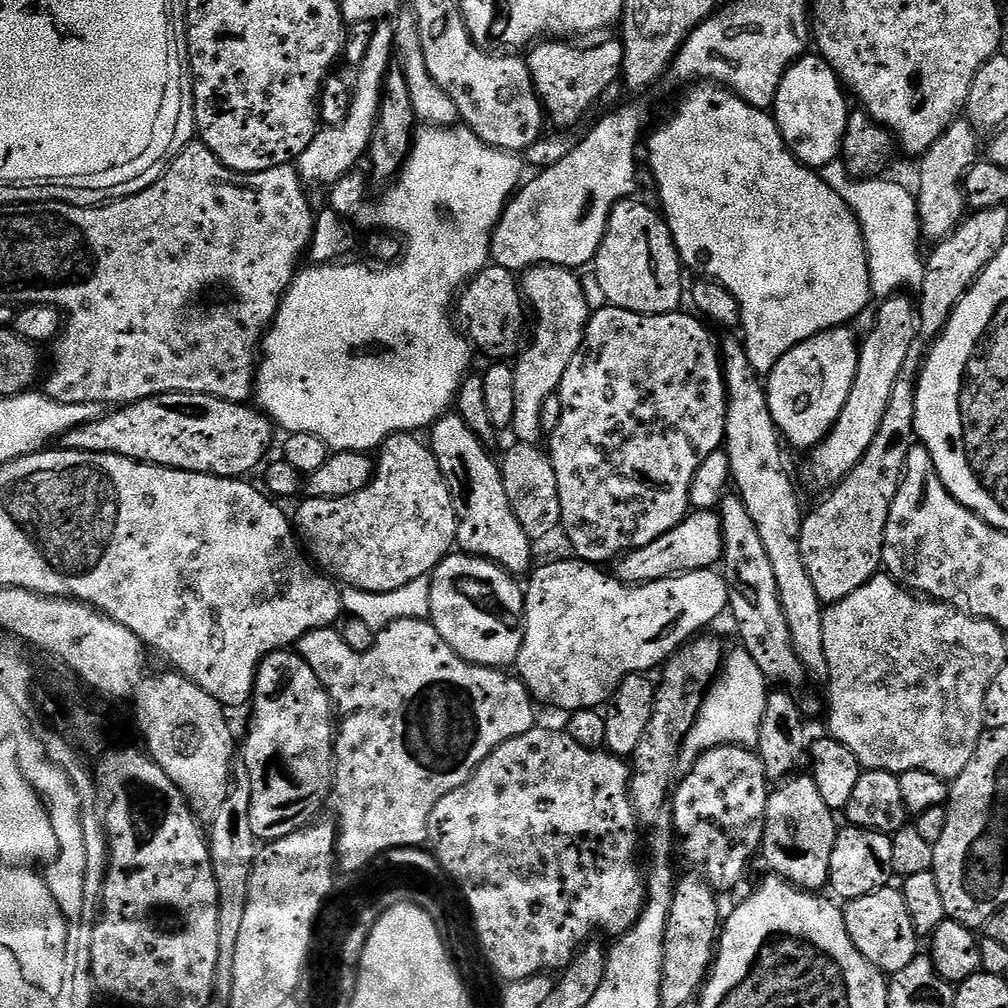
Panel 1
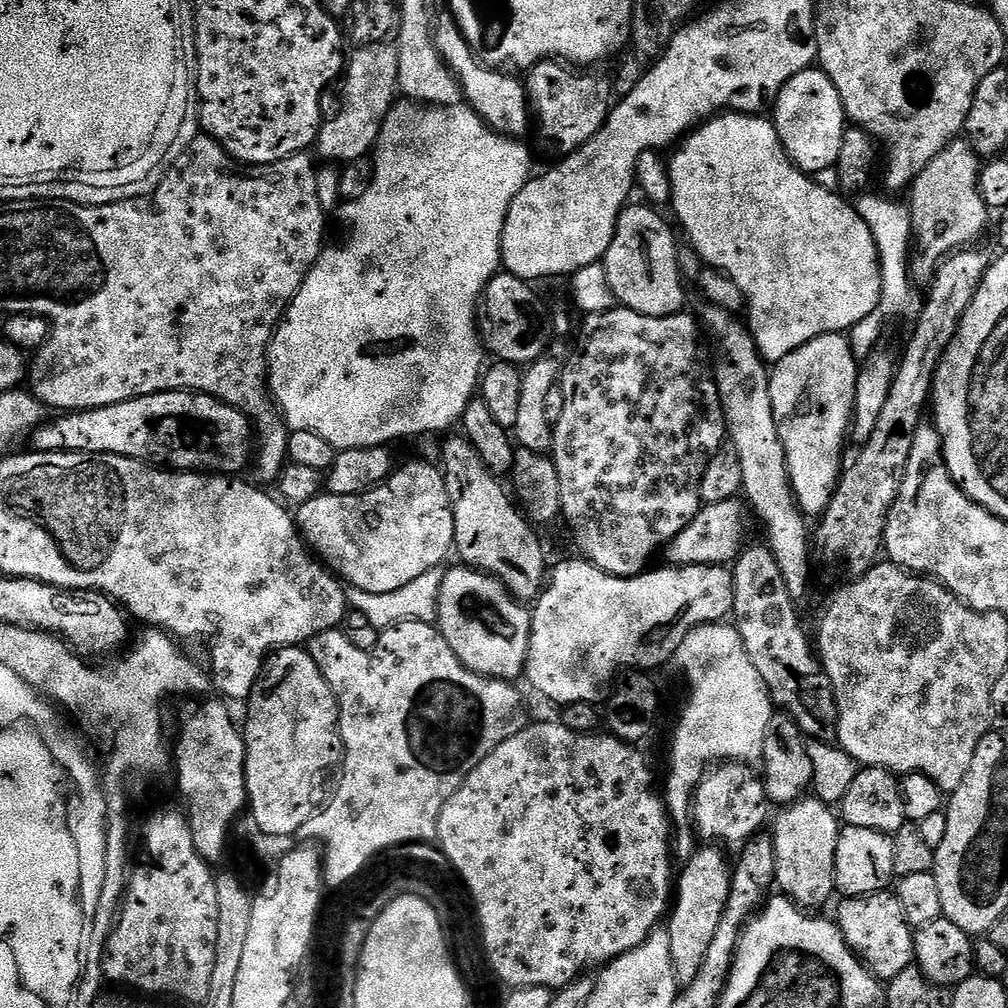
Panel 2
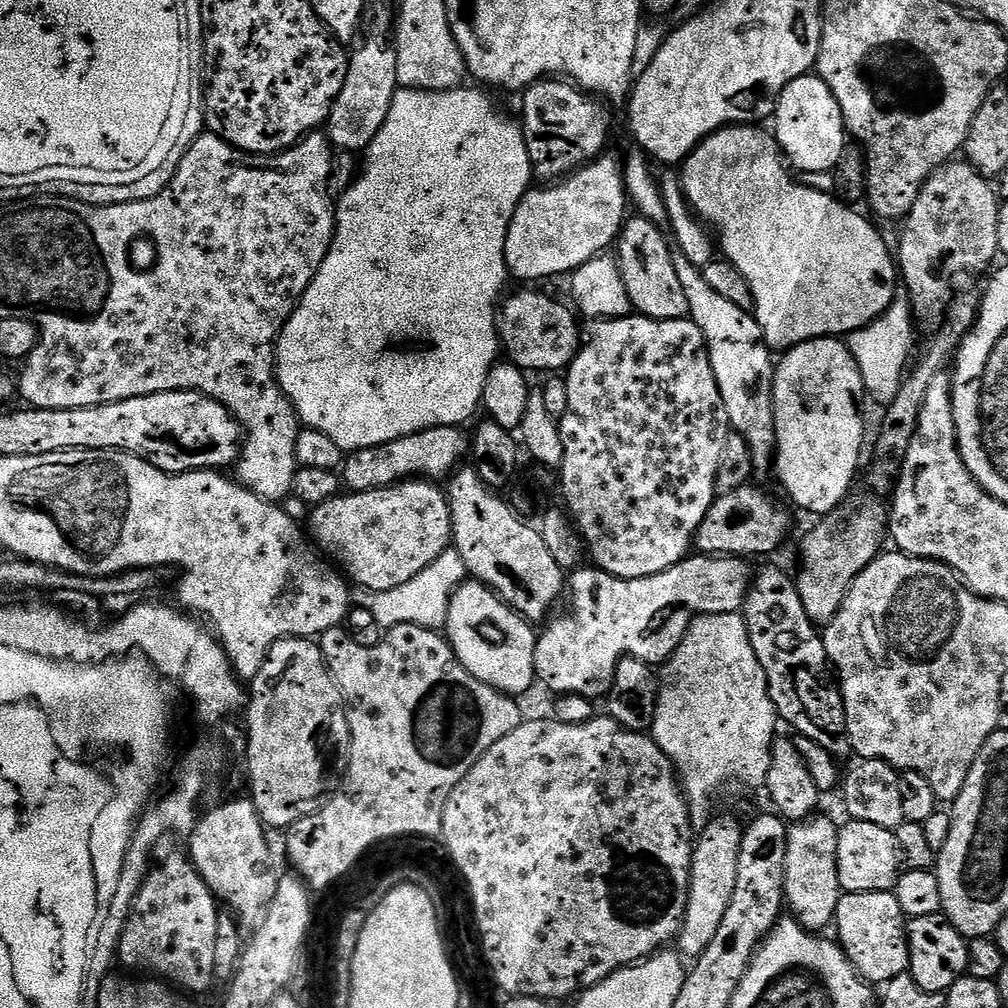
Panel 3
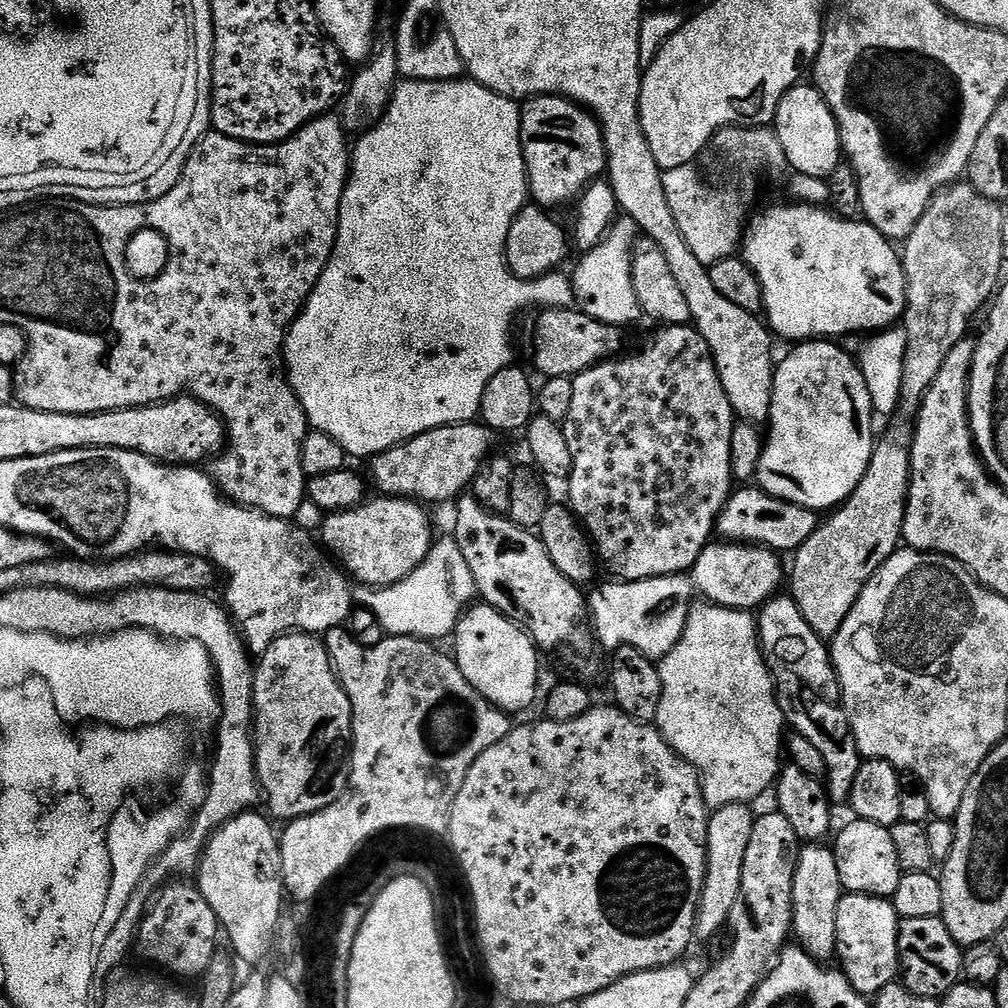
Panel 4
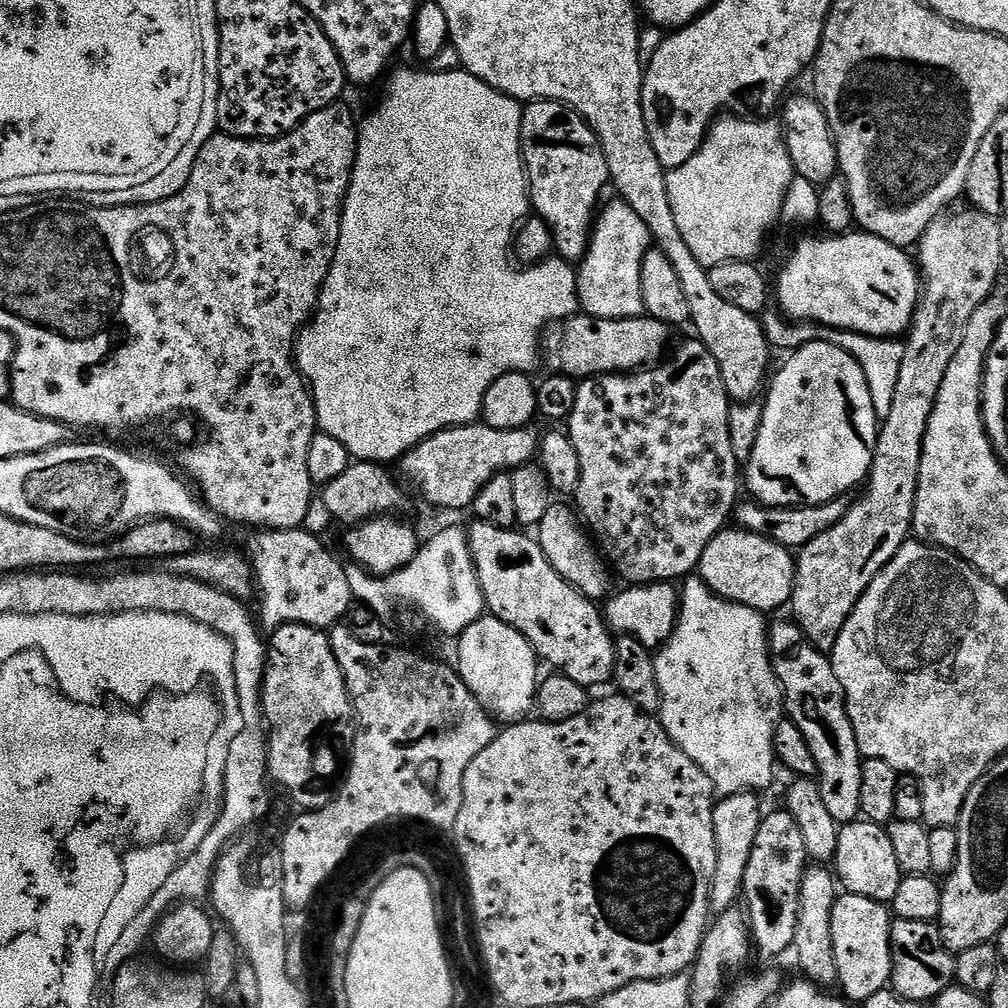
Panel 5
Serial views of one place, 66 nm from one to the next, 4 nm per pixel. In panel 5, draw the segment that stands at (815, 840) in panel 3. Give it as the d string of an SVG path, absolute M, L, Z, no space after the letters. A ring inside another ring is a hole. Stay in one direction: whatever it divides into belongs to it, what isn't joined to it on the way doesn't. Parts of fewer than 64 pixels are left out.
M809 866L802 878L798 926L794 930L792 948L800 963L803 979L809 980L817 988L832 990L837 987L838 966L834 963L834 930L830 930L830 918L834 914L838 880L833 869L828 866Z

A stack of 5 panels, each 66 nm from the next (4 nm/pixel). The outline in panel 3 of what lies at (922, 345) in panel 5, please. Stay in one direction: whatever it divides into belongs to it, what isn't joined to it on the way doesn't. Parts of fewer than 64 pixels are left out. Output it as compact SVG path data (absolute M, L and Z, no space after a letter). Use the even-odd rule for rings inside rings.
M949 162L943 164L939 170L937 170L932 177L928 179L922 186L922 190L918 194L918 198L914 202L914 206L908 211L908 215L904 217L902 221L902 227L904 229L900 232L900 252L898 248L898 276L902 281L902 288L904 288L908 293L906 293L906 299L912 306L912 315L914 317L915 323L917 325L923 326L923 324L932 324L931 326L936 326L943 321L947 311L948 304L952 301L954 295L954 287L952 288L952 280L959 278L963 272L984 272L988 267L991 269L993 267L992 259L997 259L1000 247L998 246L998 210L1002 203L997 189L992 188L990 185L989 177L983 176L978 169L972 167L971 164L967 162L961 162L961 164L956 164L957 162ZM872 499L876 500L862 501L849 516L836 514L821 519L824 521L810 529L800 544L800 573L794 576L796 589L802 598L802 606L806 606L806 614L817 626L827 626L834 619L854 578L858 578L885 547L890 512L885 501L884 504L880 501L883 499Z

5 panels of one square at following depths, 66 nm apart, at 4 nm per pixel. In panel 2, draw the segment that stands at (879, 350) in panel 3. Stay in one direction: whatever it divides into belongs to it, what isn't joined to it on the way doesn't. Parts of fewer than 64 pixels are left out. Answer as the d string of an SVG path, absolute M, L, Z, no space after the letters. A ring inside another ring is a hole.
M864 194L855 201L856 212L870 226L870 234L874 234L876 249L880 255L880 277L882 290L880 301L874 310L862 322L858 322L850 330L852 350L857 357L864 358L881 347L880 339L888 332L891 324L905 320L908 326L915 325L922 307L921 293L916 293L917 285L912 279L910 253L912 251L912 214L907 203L899 204L899 199L891 195L872 196Z

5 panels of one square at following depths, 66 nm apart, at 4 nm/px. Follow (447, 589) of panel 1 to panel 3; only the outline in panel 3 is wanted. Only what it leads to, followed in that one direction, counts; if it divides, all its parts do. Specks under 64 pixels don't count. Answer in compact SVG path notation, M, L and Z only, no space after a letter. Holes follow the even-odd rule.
M465 582L452 595L448 610L446 639L458 662L478 682L497 688L513 698L520 698L537 683L534 654L537 629L515 608L502 603L485 584Z

